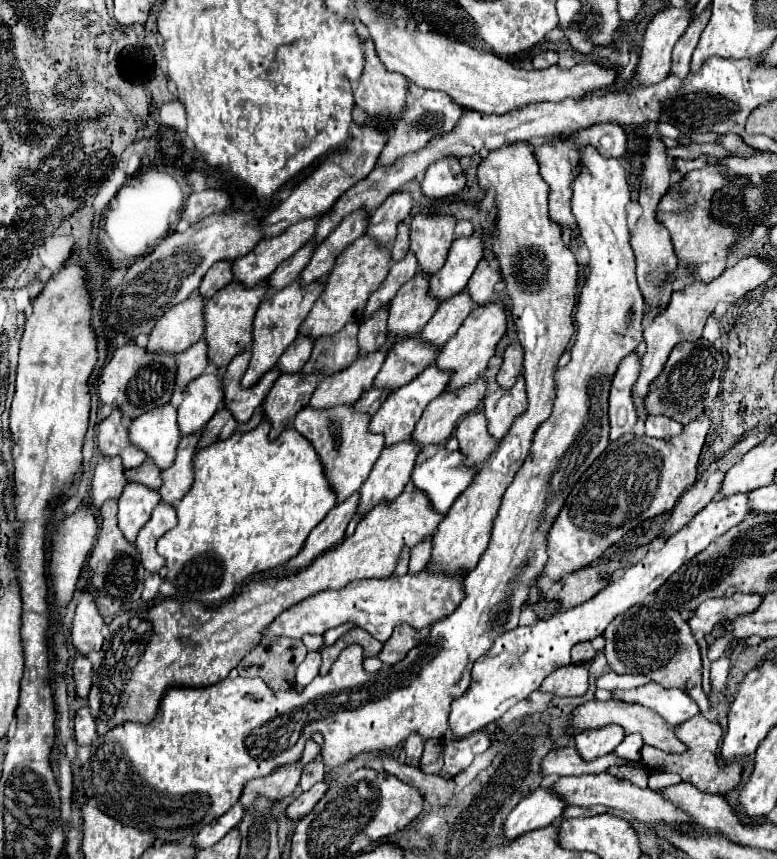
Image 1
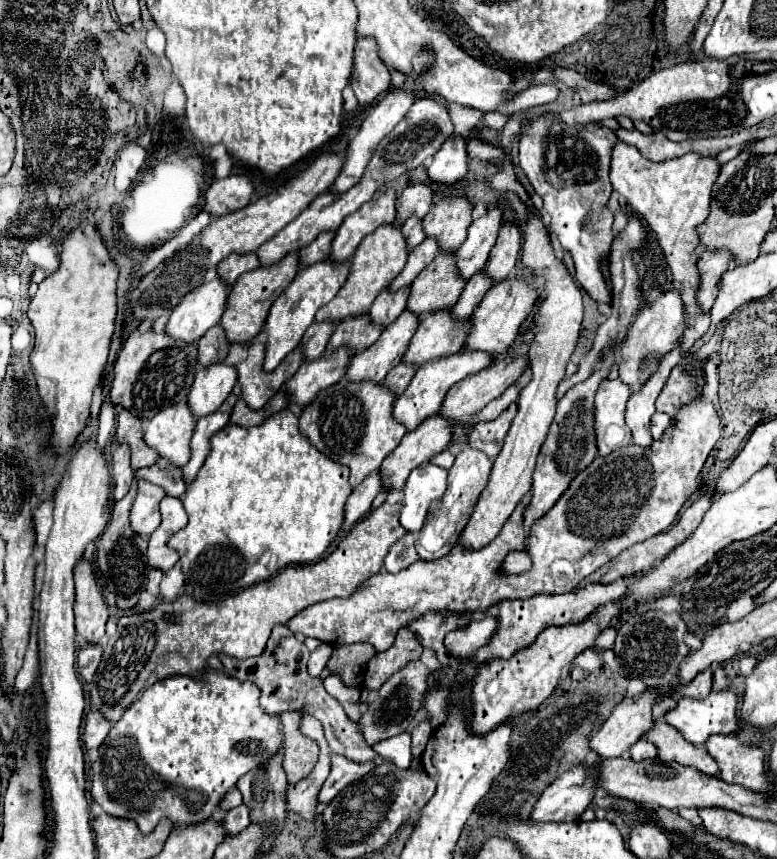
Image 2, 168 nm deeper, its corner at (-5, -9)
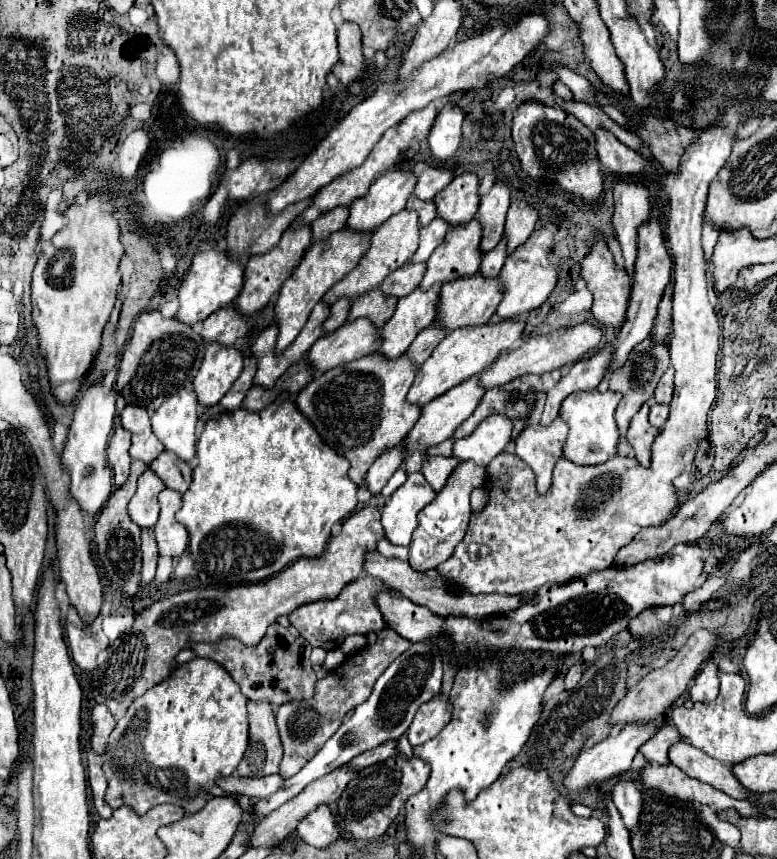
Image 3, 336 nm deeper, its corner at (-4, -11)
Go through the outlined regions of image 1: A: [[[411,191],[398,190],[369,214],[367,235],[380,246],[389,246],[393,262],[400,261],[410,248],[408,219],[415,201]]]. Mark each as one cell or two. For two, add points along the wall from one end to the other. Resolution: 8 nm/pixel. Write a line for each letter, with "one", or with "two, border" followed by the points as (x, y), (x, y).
A: two, border (407, 220), (403, 219), (396, 225), (396, 236), (390, 246)

